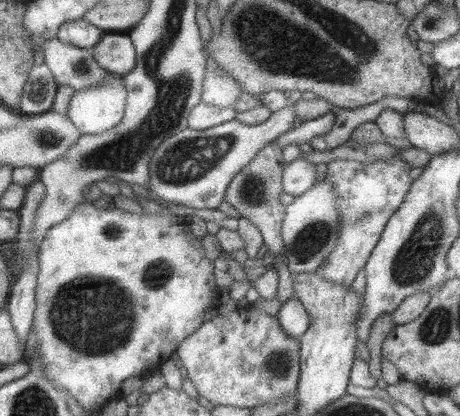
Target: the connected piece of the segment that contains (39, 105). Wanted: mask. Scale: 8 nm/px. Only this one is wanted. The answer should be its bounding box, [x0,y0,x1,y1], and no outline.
[20,63,58,116]

